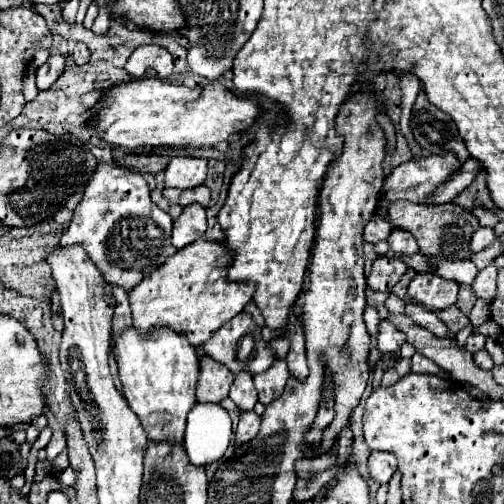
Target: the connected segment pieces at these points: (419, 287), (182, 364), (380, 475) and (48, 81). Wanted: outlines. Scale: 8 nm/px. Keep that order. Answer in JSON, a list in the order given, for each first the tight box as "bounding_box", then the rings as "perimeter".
[{"bounding_box":[408,272,458,310],"perimeter":[[[418,272],[408,284],[408,296],[430,310],[442,310],[456,302],[458,284],[452,280],[440,280],[436,274]]]},{"bounding_box":[112,328,198,444],"perimeter":[[[128,328],[124,334],[112,338],[112,346],[118,360],[122,394],[140,418],[148,438],[152,442],[182,444],[184,442],[184,414],[196,404],[196,382],[198,382],[198,354],[196,348],[174,330],[162,328],[152,334],[140,334]]]},{"bounding_box":[368,452,396,484],"perimeter":[[[372,452],[368,458],[368,472],[370,478],[378,484],[384,484],[392,478],[392,474],[396,472],[396,456],[392,456],[390,452]]]},{"bounding_box":[36,50,68,90],"perimeter":[[[52,50],[50,56],[48,56],[48,60],[46,60],[46,62],[38,68],[38,72],[36,72],[38,90],[50,88],[50,86],[58,80],[58,76],[64,72],[66,62],[68,62],[68,58],[66,58],[64,54],[60,54],[58,50]]]}]

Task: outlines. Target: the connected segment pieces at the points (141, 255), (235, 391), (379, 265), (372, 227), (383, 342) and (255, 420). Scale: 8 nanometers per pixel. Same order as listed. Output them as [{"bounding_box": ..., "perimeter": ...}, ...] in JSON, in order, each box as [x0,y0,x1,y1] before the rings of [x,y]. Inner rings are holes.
[{"bounding_box":[60,164,176,290],"perimeter":[[[98,164],[86,186],[82,202],[74,210],[74,220],[60,238],[60,246],[82,244],[96,268],[100,268],[102,276],[110,284],[118,284],[128,290],[144,276],[134,270],[150,272],[162,266],[164,260],[176,252],[170,242],[170,232],[172,218],[150,200],[148,184],[138,172],[128,172],[122,166]],[[136,264],[140,264],[140,268],[134,268]]]},{"bounding_box":[228,372,258,410],"perimeter":[[[248,372],[236,374],[228,396],[236,402],[236,406],[240,410],[252,410],[254,404],[258,402],[256,388],[254,388],[254,382],[252,382],[252,374],[248,374]]]},{"bounding_box":[368,256,398,292],"perimeter":[[[378,256],[368,274],[368,286],[378,292],[390,292],[398,282],[398,258]]]},{"bounding_box":[364,214,392,244],"perimeter":[[[374,214],[374,216],[370,218],[370,222],[366,224],[366,228],[364,228],[364,240],[376,244],[376,242],[380,242],[380,240],[386,240],[390,232],[392,232],[390,222],[388,222],[384,216]]]},{"bounding_box":[378,320,406,354],"perimeter":[[[388,320],[380,322],[380,332],[378,332],[378,350],[382,354],[394,354],[398,352],[398,348],[404,344],[406,336],[396,330]]]},{"bounding_box":[236,412,260,444],"perimeter":[[[242,412],[236,428],[236,442],[244,444],[252,440],[258,434],[258,428],[260,428],[260,416],[256,412]]]}]

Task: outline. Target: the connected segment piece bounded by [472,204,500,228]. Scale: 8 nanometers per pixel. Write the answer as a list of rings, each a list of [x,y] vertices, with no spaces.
[[[478,204],[478,206],[474,206],[472,208],[472,214],[478,218],[478,222],[480,222],[480,226],[496,226],[498,222],[500,222],[500,218],[498,218],[498,214],[496,212],[492,212],[492,210],[488,210],[488,208],[484,208],[482,204]]]

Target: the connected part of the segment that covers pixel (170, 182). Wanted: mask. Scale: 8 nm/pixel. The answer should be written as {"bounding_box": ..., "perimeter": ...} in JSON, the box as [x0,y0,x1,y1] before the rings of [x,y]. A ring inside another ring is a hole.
{"bounding_box":[164,158,206,188],"perimeter":[[[172,158],[164,170],[166,188],[196,188],[206,180],[206,158]]]}

